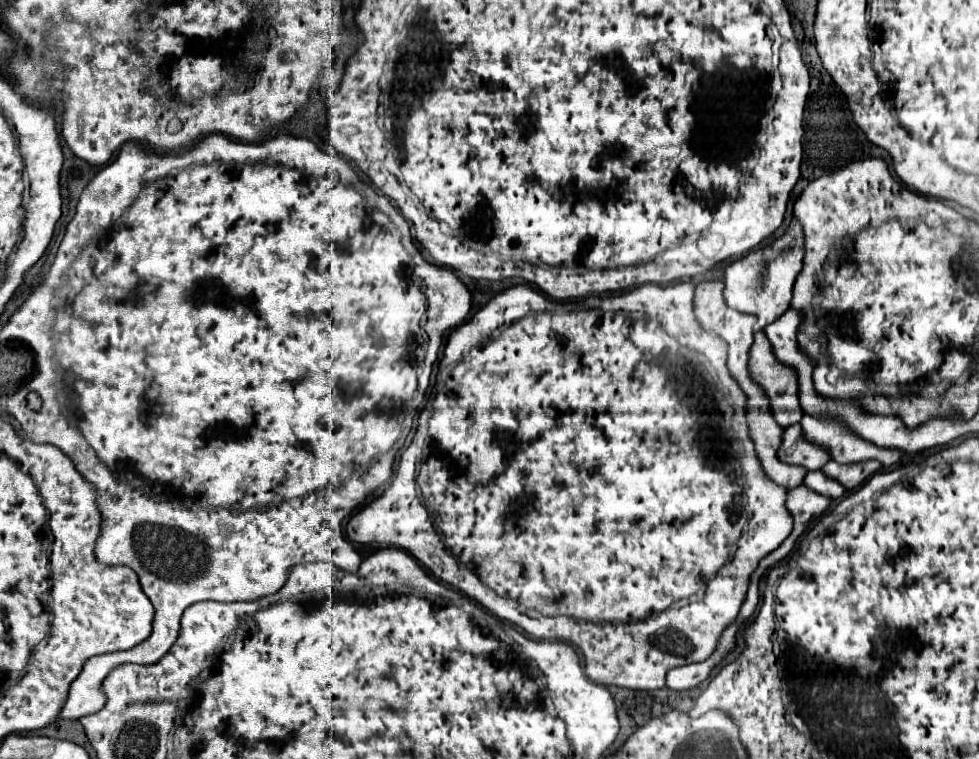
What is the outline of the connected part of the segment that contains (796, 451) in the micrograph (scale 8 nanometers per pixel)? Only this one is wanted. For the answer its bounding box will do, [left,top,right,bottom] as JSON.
[778,424,830,470]

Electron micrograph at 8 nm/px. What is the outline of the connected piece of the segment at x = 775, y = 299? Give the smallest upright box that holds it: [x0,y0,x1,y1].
[724,220,804,332]

